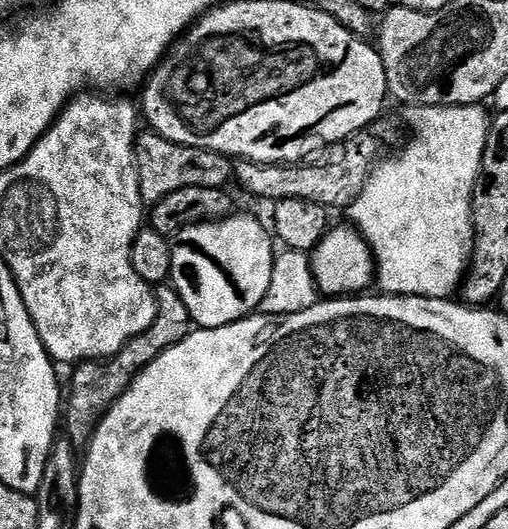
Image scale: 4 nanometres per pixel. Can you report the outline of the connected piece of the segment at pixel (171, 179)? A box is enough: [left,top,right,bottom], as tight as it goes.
[134,129,232,204]

